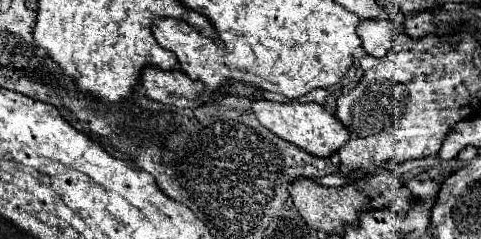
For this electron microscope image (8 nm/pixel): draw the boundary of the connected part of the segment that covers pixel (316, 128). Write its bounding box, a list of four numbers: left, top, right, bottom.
[252,100,348,158]

